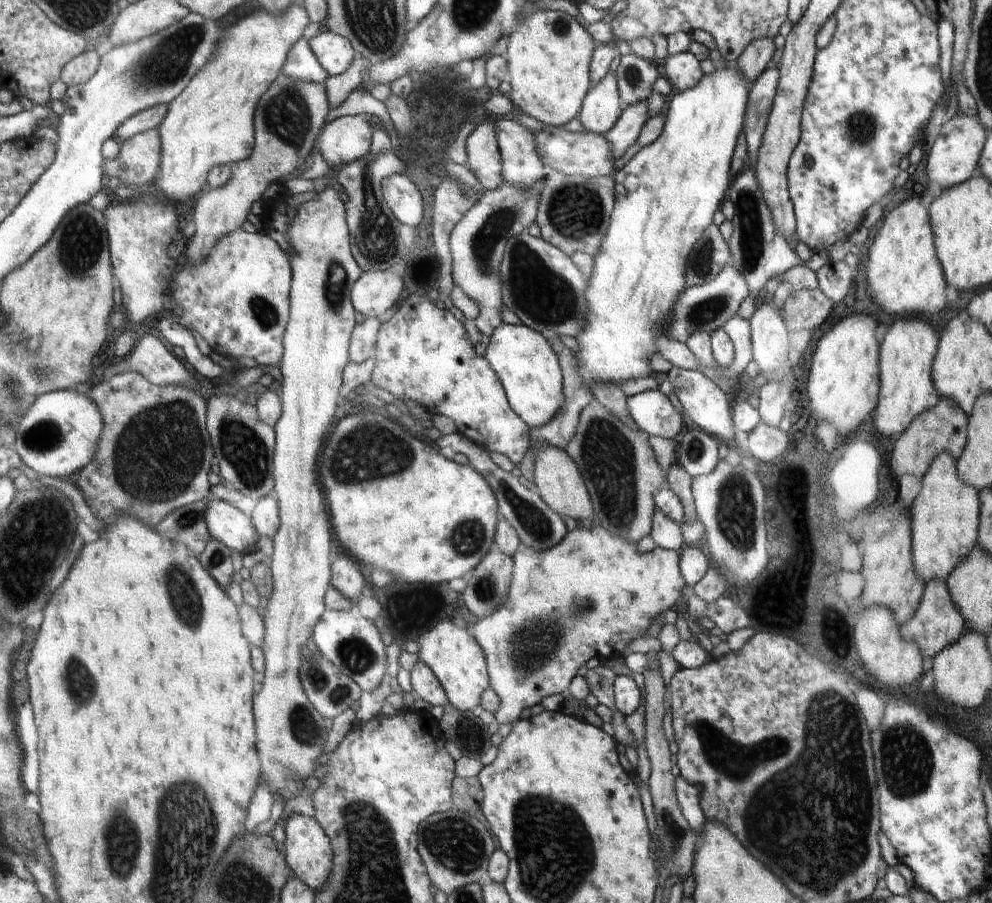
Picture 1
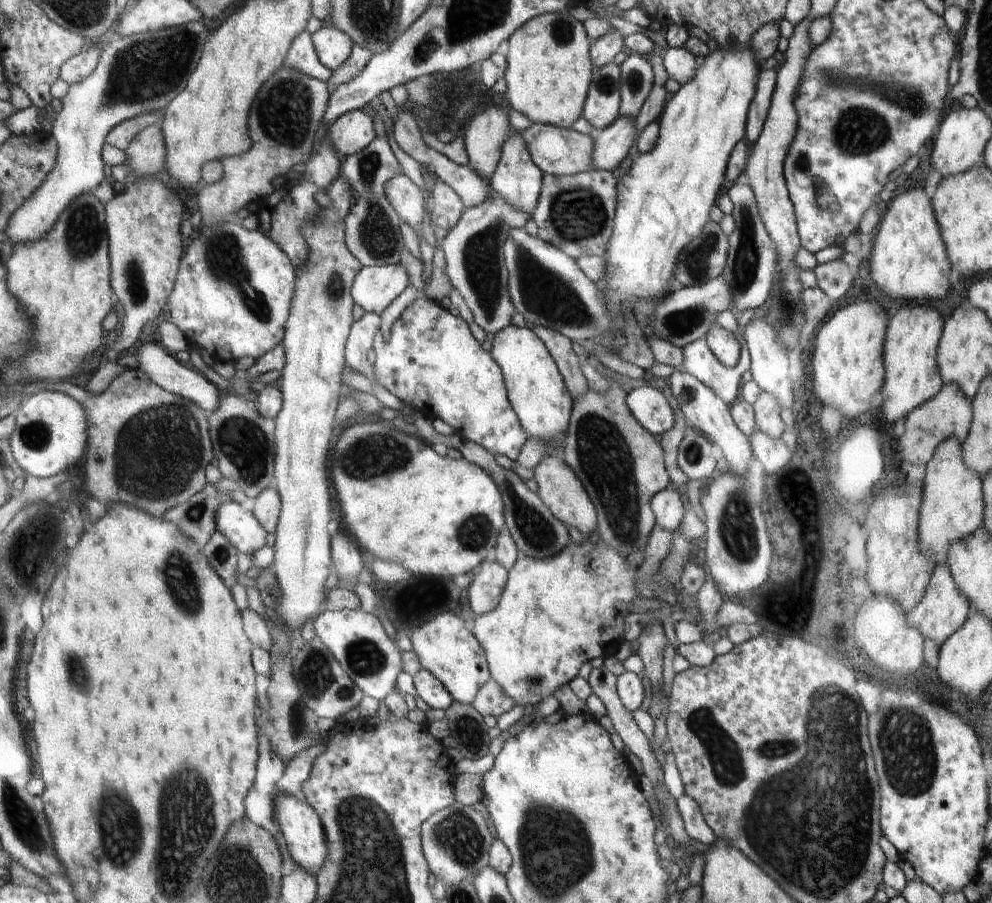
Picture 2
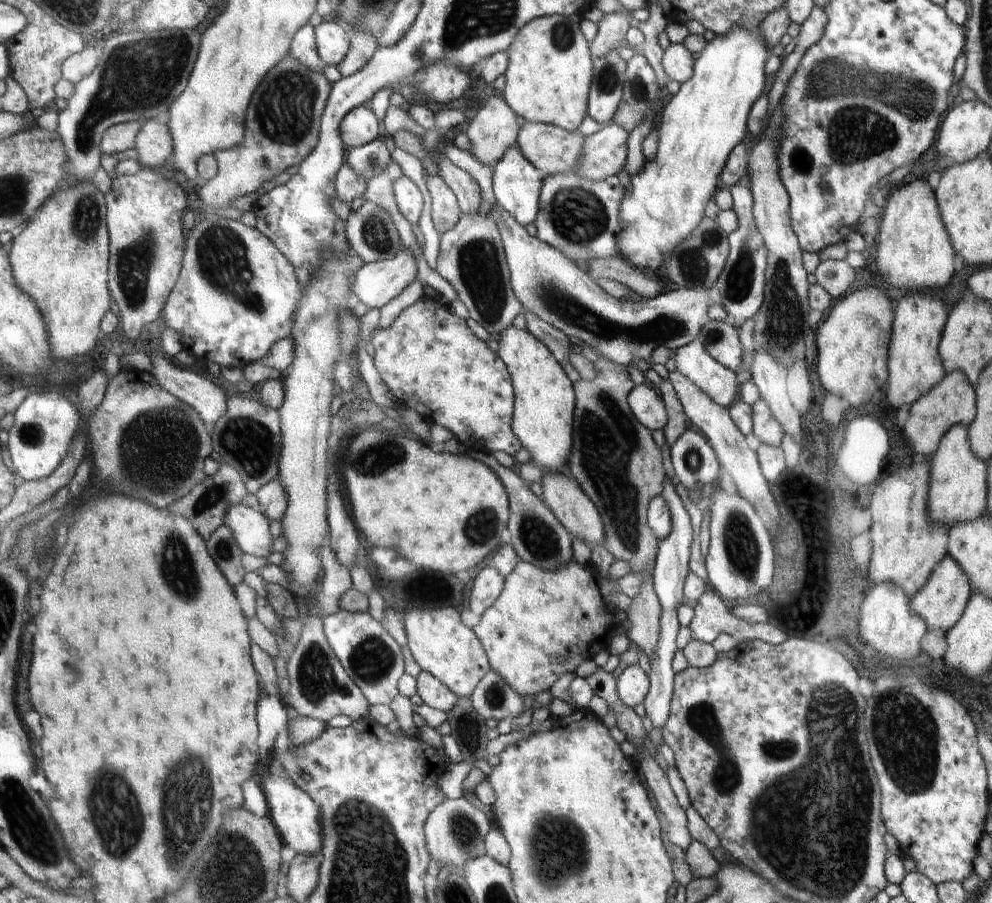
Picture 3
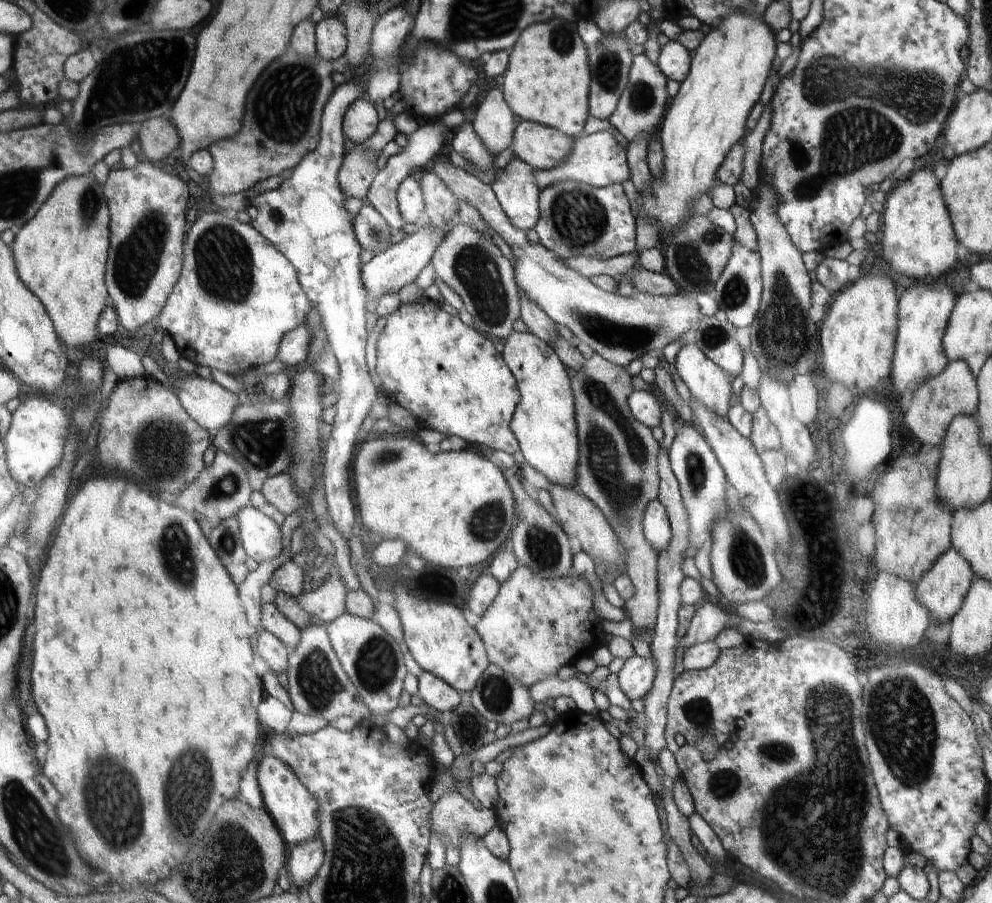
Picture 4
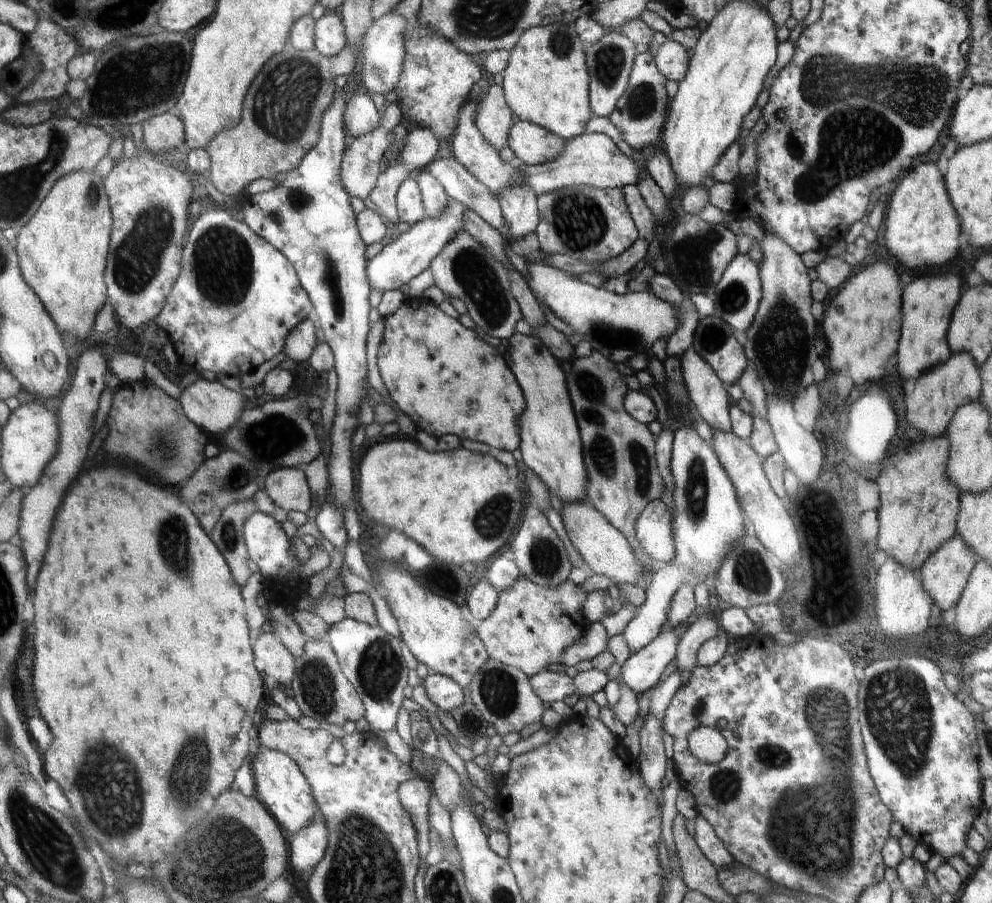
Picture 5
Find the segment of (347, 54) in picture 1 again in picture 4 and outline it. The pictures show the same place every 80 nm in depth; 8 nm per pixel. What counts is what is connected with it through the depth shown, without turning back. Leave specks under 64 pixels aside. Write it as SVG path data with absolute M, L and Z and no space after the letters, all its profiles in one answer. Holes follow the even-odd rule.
M338 15L324 16L315 24L315 43L320 58L335 61L345 56L346 29L345 23L338 20Z

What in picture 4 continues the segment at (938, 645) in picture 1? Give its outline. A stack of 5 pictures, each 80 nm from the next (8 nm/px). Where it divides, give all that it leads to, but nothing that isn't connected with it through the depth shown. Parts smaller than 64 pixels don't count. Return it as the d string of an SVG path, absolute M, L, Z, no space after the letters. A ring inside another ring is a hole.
M950 549L938 558L938 562L917 582L915 586L917 600L930 611L936 624L947 620L952 622L952 618L961 610L974 578L976 575L966 558L956 549Z

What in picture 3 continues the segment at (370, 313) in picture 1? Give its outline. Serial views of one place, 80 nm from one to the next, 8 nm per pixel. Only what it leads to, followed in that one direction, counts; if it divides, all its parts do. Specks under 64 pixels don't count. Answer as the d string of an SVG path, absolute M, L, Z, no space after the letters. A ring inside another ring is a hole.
M404 246L395 257L364 263L355 274L351 292L369 309L381 309L417 278L418 264L417 255Z

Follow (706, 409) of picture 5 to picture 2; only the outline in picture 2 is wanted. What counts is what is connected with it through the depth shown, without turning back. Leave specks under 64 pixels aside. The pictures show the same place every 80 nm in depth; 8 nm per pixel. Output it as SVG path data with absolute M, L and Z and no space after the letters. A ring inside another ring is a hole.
M745 310L743 316L738 320L738 333L740 334L739 342L741 344L739 362L735 367L725 367L717 358L714 356L712 350L705 341L705 338L700 338L683 348L684 353L684 364L683 369L690 374L693 374L699 381L702 381L706 386L712 387L715 393L719 397L722 397L726 404L732 405L741 396L741 385L742 374L749 370L751 365L750 353L748 346L746 346L745 339L745 326L754 318L755 310Z

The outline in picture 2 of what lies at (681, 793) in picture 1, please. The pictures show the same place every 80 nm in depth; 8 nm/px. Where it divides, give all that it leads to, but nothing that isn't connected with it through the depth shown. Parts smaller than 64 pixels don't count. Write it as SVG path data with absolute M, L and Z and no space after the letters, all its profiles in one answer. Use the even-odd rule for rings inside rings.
M686 793L682 794L676 800L676 803L688 836L698 840L698 842L714 846L716 836L713 830L705 823L698 803Z

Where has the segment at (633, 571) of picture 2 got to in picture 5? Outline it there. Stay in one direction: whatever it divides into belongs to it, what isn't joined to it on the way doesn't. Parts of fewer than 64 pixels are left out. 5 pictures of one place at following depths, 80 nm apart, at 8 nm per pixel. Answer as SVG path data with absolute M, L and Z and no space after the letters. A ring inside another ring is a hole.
M520 576L517 581L500 593L499 601L492 614L483 621L477 622L478 634L488 647L489 658L521 670L528 678L536 676L550 664L561 663L562 653L570 648L585 634L590 623L582 614L582 604L586 600L586 592L578 588L578 583L567 579L557 587L541 587L530 582L529 578Z

